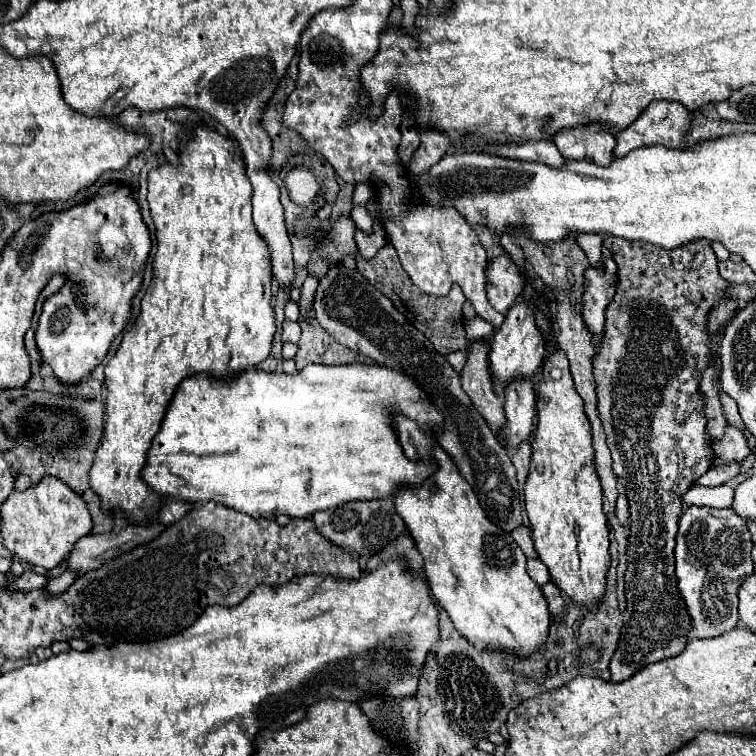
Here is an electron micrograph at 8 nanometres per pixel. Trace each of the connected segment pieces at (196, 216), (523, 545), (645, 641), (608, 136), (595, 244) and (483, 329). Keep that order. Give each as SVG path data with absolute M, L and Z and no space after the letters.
M198 125L194 131L190 131L186 135L184 143L180 143L176 165L164 163L158 169L152 169L148 173L148 205L150 205L150 213L152 213L152 219L156 225L156 241L158 241L158 251L154 257L154 275L152 275L152 283L148 287L146 295L142 297L140 315L138 315L134 327L124 333L116 355L106 365L106 387L108 387L106 425L104 425L100 447L96 451L94 465L90 469L90 485L100 495L102 509L112 511L112 509L120 507L134 525L146 525L150 519L156 517L156 511L160 507L160 497L152 489L148 489L148 485L140 479L140 469L146 463L146 451L150 449L150 441L158 433L162 417L166 413L166 407L168 407L176 387L180 385L180 381L186 377L192 377L196 373L208 373L214 377L230 377L230 373L234 375L238 371L244 371L246 367L262 363L270 353L272 337L276 331L276 313L272 309L272 295L266 295L264 291L268 287L268 281L272 281L272 269L268 265L268 245L264 245L264 239L260 237L260 233L256 233L256 227L252 221L250 197L252 197L252 185L250 185L248 175L246 175L246 161L244 161L244 155L242 155L238 141L234 141L230 135L218 133L216 129L212 129L208 125Z
M522 525L520 529L514 529L512 531L512 537L516 539L516 543L520 545L520 549L524 551L524 555L526 557L538 557L538 553L536 553L536 549L534 549L534 541L532 541L532 529L530 527L526 527L526 525Z
M606 235L604 247L612 251L618 265L618 285L612 303L606 307L604 339L600 341L596 349L598 355L594 357L594 379L598 385L598 415L612 453L612 467L626 491L630 507L630 535L626 549L628 567L624 575L626 621L618 649L610 661L612 681L620 683L650 663L682 653L684 643L688 643L692 619L674 575L674 547L678 519L684 507L682 495L710 469L712 463L698 383L710 355L706 317L708 311L720 303L728 281L720 277L716 265L718 261L708 241L692 241L692 245L680 245L680 249L664 251L650 243L624 241L620 237Z
M578 125L576 129L564 129L552 137L558 151L572 161L596 161L598 165L610 165L614 159L616 137L612 129L604 129L604 125Z
M576 233L576 243L584 249L594 267L602 267L602 239L602 233Z
M472 317L472 319L464 321L464 329L466 329L466 337L470 341L484 339L484 337L490 337L494 333L494 327L488 321L480 319L480 317Z

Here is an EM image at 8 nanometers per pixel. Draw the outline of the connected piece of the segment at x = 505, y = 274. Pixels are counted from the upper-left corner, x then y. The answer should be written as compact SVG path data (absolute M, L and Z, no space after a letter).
M500 255L488 261L486 273L486 297L488 303L506 313L524 289L524 279L508 255Z

